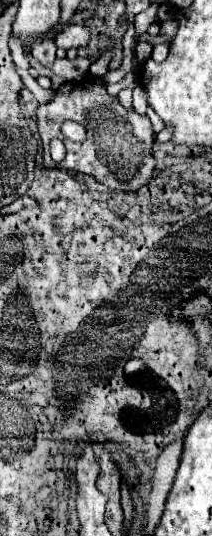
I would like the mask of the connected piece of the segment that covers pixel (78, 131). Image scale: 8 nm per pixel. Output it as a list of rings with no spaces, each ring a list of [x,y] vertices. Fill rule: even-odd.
[[[65,121],[61,126],[62,134],[73,141],[82,142],[87,137],[86,127],[74,121]]]

